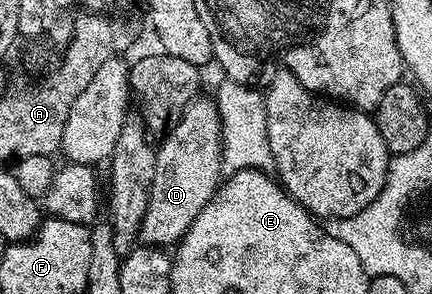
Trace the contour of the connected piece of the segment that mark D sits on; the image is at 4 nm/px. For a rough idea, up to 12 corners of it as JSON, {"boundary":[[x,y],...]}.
{"boundary":[[195,98],[156,150],[139,239],[181,242],[223,181],[217,101]]}

